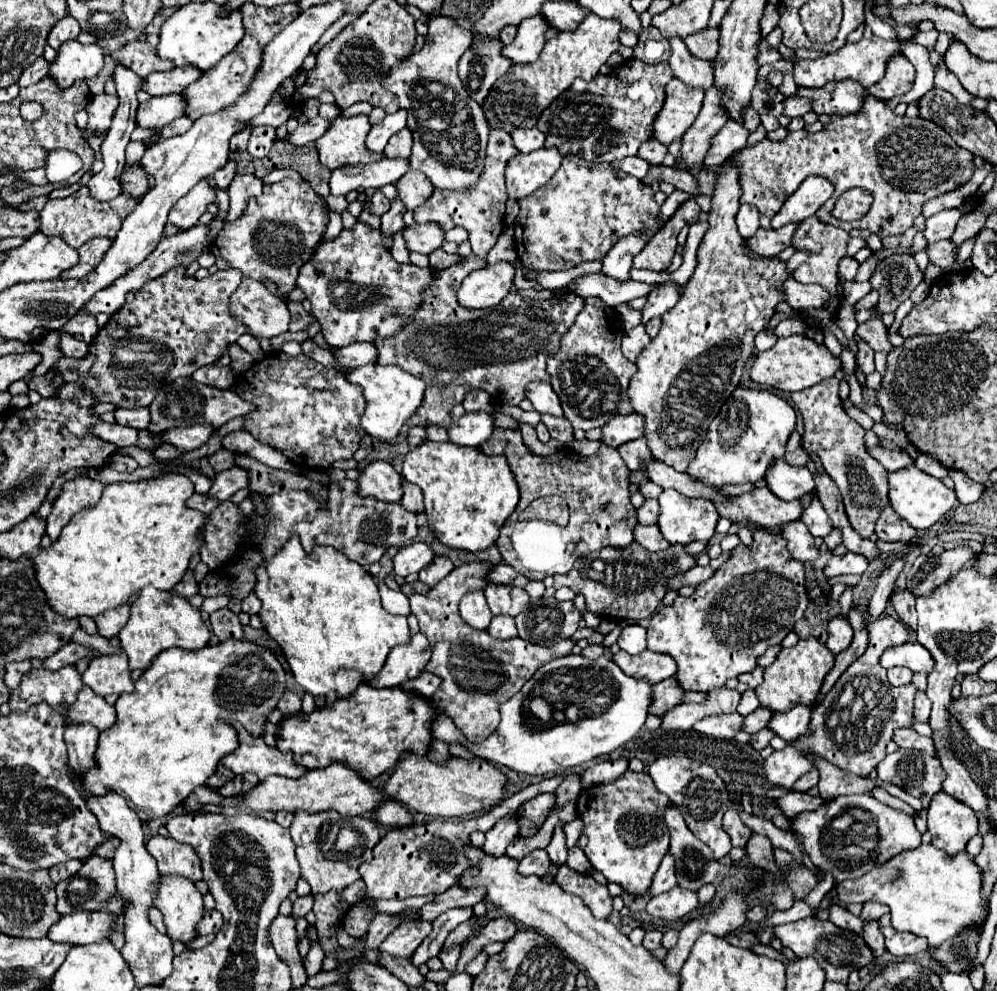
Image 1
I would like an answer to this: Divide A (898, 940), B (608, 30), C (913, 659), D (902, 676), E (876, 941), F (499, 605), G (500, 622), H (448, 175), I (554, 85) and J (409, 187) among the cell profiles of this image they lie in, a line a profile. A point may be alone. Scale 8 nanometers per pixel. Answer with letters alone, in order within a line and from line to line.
A
B I
C
D
E
F
G
H
J

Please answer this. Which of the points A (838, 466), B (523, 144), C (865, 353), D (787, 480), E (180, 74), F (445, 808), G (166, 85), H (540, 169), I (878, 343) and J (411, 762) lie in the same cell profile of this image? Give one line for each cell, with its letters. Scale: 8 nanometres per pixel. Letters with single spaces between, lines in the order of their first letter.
A
B
C
D
E G
F J
H
I

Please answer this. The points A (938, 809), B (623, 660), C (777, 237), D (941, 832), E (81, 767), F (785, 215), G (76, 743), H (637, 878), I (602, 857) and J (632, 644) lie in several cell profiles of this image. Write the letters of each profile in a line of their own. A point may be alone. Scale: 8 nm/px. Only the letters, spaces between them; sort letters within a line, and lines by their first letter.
A D
B
C
E G
F
H I
J

